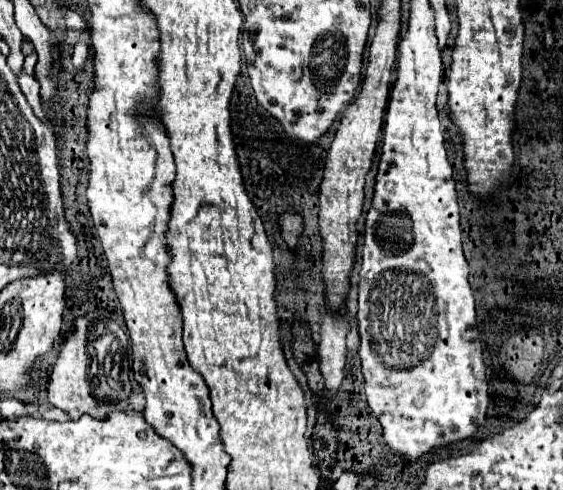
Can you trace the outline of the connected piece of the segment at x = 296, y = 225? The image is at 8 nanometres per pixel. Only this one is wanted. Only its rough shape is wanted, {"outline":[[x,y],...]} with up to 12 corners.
{"outline":[[286,211],[280,219],[282,235],[296,247],[302,233],[302,217]]}

